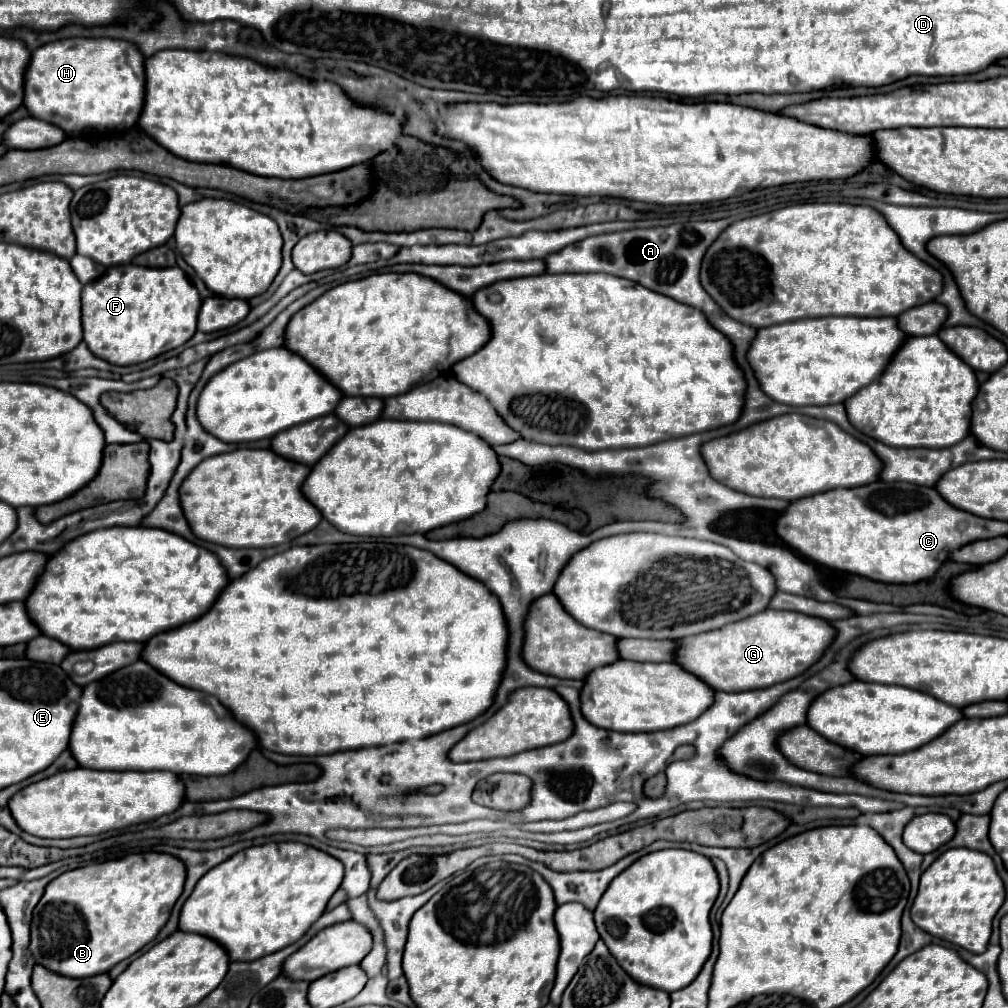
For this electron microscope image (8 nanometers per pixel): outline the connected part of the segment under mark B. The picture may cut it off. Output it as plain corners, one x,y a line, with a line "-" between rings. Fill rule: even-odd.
157,852
131,854
119,860
89,864
63,872
47,884
43,898
33,910
29,952
35,964
41,964
65,978
89,978
109,972
115,964
141,950
159,934
171,914
173,904
183,892
183,882
185,866
181,866
181,860

